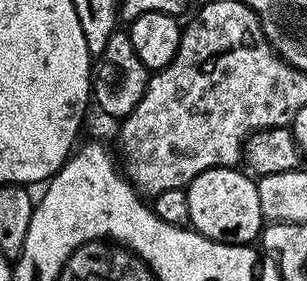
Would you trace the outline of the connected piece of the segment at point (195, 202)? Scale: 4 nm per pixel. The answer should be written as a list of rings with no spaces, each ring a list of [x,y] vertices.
[[[239,167],[211,168],[188,183],[190,198],[190,218],[188,224],[200,235],[217,240],[220,244],[247,244],[261,235],[266,221],[262,206],[258,206],[256,180],[247,171],[239,172]]]

